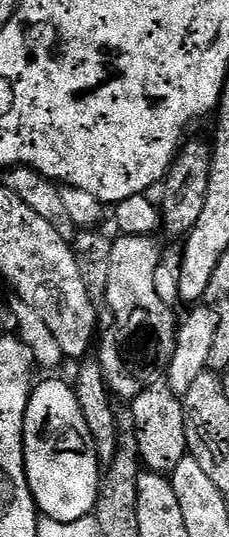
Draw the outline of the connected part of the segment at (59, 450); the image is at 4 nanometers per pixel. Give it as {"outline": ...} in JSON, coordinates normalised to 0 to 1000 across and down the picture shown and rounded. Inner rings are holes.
{"outline":[[[266,706],[166,711],[127,732],[109,771],[109,879],[144,931],[192,965],[240,970],[345,970],[393,965],[441,914],[450,866],[415,844],[380,777],[345,762],[336,730]]]}

